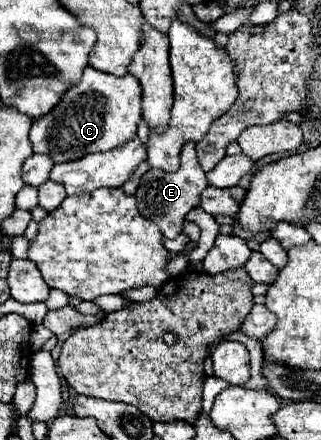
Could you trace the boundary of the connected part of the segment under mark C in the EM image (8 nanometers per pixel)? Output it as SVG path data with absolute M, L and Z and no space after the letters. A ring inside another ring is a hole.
M91 66L83 70L81 82L71 86L61 102L31 126L31 144L37 154L47 154L55 164L73 162L91 152L119 148L137 136L141 122L141 86L131 74L113 76Z

